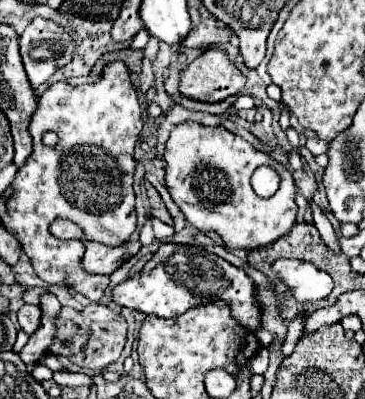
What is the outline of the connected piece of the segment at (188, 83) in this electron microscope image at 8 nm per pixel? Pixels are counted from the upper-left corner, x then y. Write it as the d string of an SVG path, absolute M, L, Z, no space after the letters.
M212 48L212 50L206 50L204 54L200 54L182 72L182 78L180 78L180 92L184 96L190 96L190 98L196 98L196 100L202 100L202 102L220 102L228 96L242 94L244 86L246 86L246 76L218 48Z

